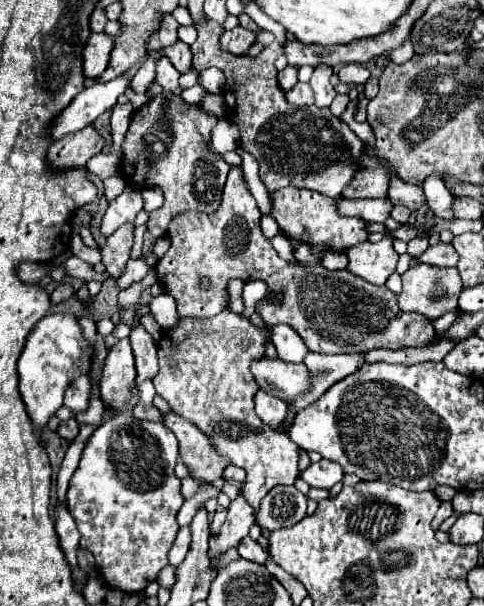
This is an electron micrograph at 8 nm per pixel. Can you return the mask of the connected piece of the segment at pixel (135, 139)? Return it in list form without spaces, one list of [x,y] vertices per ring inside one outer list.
[[[160,93],[134,111],[122,143],[126,157],[122,171],[134,187],[160,187],[164,191],[164,205],[152,211],[148,221],[148,233],[154,239],[164,237],[174,217],[184,211],[214,213],[220,207],[230,165],[210,145],[216,123],[214,115],[186,103],[182,97],[170,97],[170,93]]]

